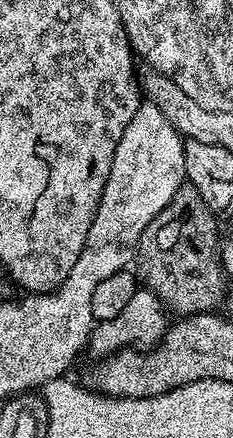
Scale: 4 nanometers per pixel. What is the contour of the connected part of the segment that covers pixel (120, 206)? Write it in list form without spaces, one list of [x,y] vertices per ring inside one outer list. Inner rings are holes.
[[[150,102],[140,103],[137,114],[133,114],[133,122],[125,126],[125,134],[121,134],[121,142],[117,142],[117,154],[113,154],[113,166],[109,170],[109,178],[105,182],[105,190],[101,194],[101,202],[95,211],[93,222],[90,223],[89,233],[85,238],[85,246],[78,255],[69,274],[65,276],[59,287],[53,292],[46,293],[43,308],[47,313],[37,326],[38,364],[46,379],[58,380],[68,375],[67,370],[78,356],[79,352],[88,345],[91,331],[95,325],[92,314],[93,293],[102,279],[124,271],[131,260],[136,257],[140,236],[145,226],[170,202],[173,194],[182,188],[188,179],[189,165],[186,162],[187,152],[185,141],[179,131],[170,124],[161,110]]]

